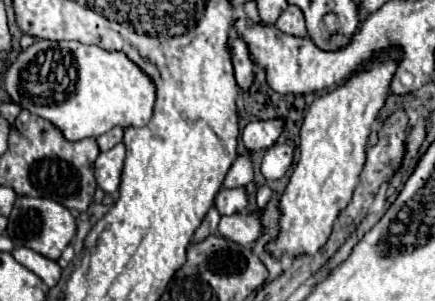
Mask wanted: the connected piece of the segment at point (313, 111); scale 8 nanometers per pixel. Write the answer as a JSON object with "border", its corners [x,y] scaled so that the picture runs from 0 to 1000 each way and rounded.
{"border":[[[920,153],[883,159],[855,199],[837,206],[832,233],[818,233],[791,279],[726,326],[713,352],[690,432],[690,532],[644,658],[644,784],[616,811],[616,831],[634,857],[657,837],[676,850],[722,844],[749,811],[763,744],[805,678],[814,625],[828,605],[828,571],[841,545],[846,452],[897,312],[897,272],[920,206]]]}

